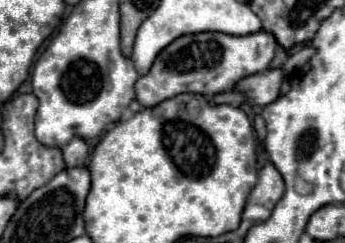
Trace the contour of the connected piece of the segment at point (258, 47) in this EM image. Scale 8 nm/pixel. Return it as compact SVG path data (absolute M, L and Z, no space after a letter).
M258 31L244 37L234 37L226 33L196 33L182 35L164 47L150 71L136 81L136 101L142 107L154 107L164 99L176 97L180 93L200 93L206 97L234 89L238 81L254 73L262 73L270 67L274 57L276 39L268 31Z

